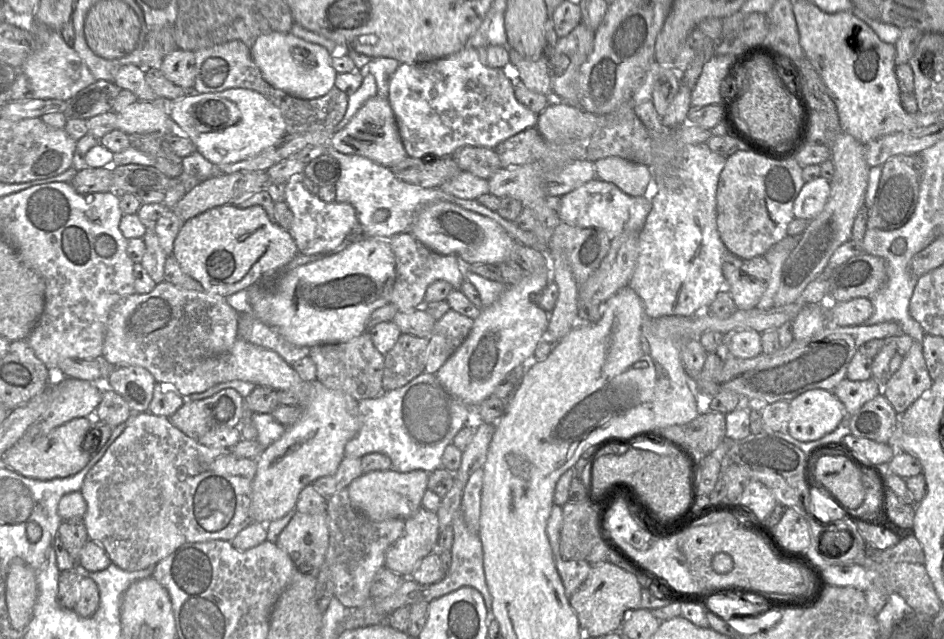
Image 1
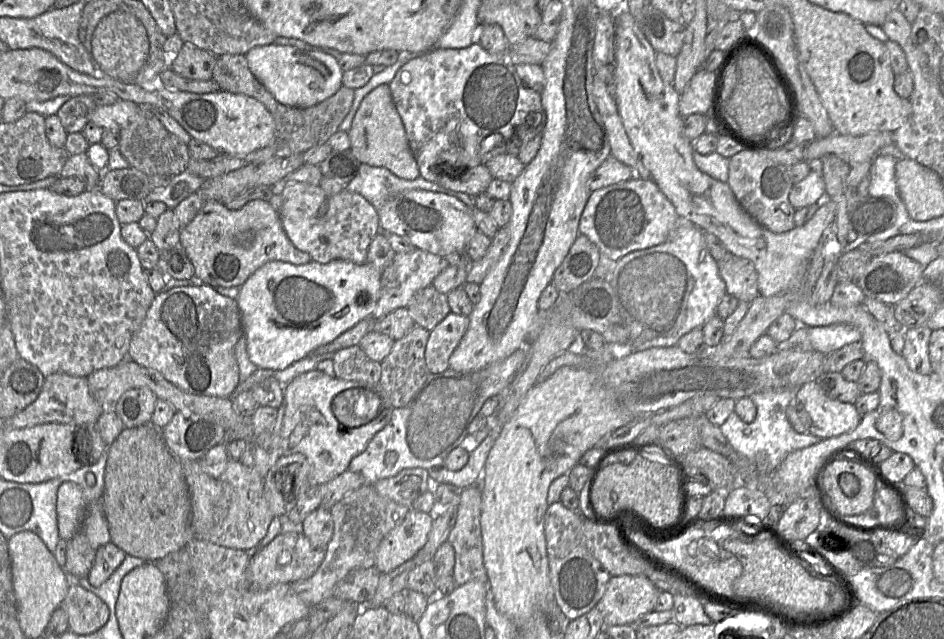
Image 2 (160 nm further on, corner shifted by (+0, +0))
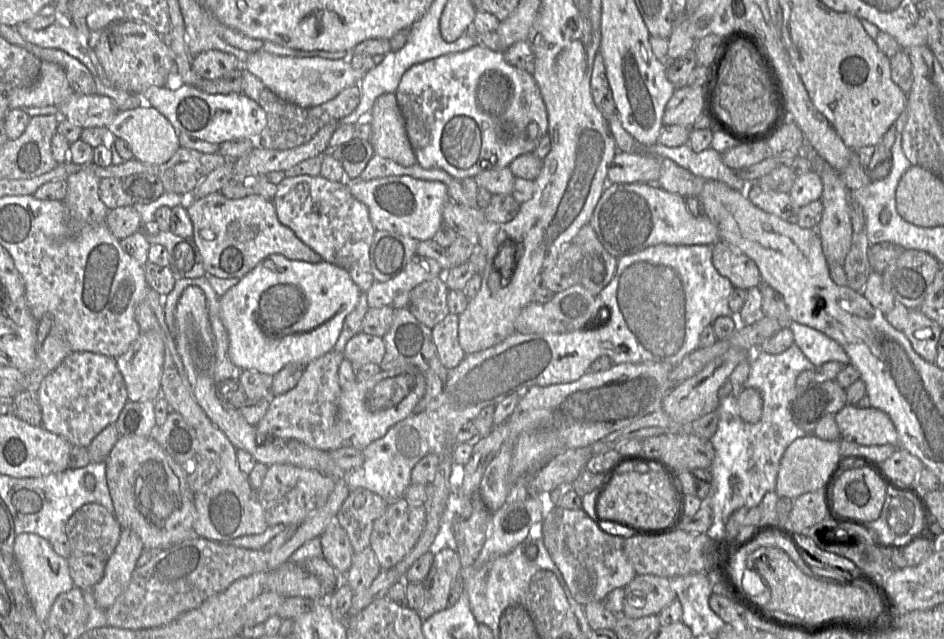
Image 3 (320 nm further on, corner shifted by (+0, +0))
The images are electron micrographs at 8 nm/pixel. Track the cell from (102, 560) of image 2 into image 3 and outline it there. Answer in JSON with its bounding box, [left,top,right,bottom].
[92,529,144,610]

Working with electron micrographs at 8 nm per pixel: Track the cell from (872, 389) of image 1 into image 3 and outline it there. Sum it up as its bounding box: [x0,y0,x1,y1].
[791,380,846,434]

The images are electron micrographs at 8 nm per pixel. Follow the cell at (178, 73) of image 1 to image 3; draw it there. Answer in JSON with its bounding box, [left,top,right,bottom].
[192,50,239,80]

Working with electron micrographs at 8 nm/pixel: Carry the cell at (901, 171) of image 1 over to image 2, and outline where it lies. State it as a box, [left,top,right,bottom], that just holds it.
[822,155,896,254]

